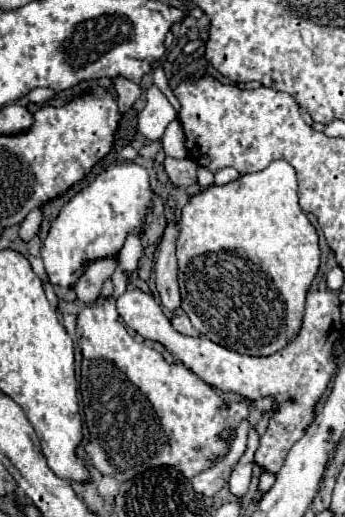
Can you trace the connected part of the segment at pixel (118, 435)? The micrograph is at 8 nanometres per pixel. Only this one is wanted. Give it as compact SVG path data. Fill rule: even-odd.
M130 233L118 253L118 267L112 275L114 293L110 297L100 295L96 303L82 307L78 313L78 343L82 349L80 395L90 431L86 451L102 475L118 481L128 481L158 465L176 467L186 479L192 479L228 453L226 441L218 435L226 427L236 429L238 423L248 417L248 405L246 401L234 401L230 407L224 407L224 399L190 369L184 365L168 365L158 351L136 343L128 335L120 323L116 299L126 291L140 257L140 235Z

